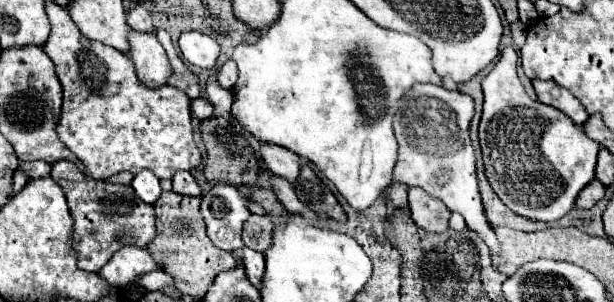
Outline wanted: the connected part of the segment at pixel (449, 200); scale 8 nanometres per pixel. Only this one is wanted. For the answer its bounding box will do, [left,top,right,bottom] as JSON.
[394,83,498,253]

